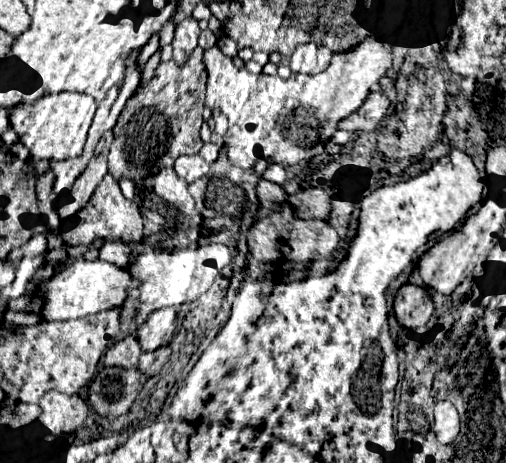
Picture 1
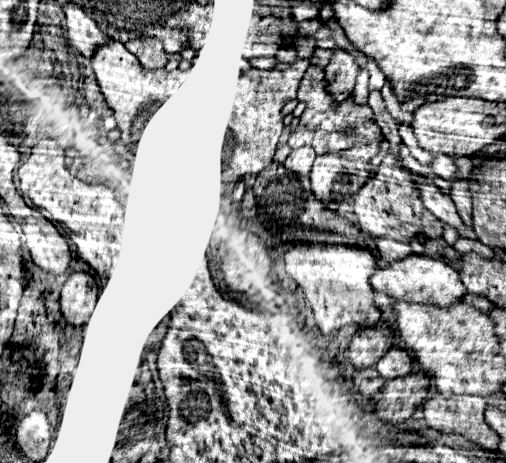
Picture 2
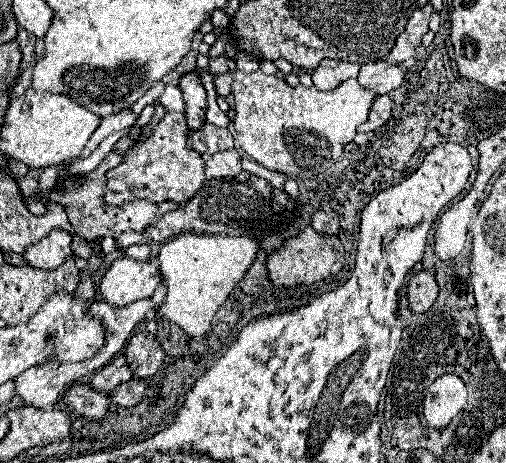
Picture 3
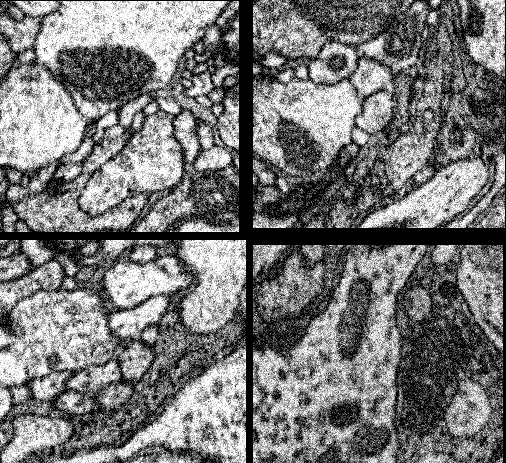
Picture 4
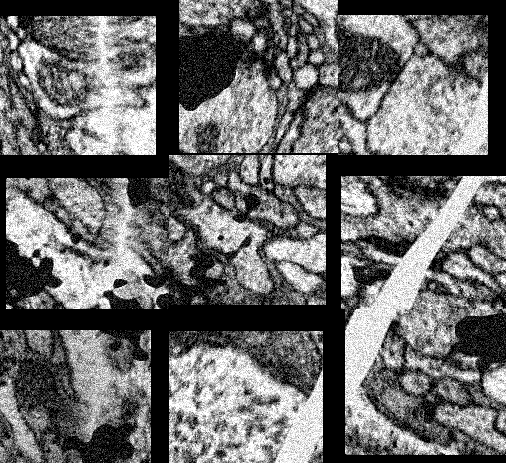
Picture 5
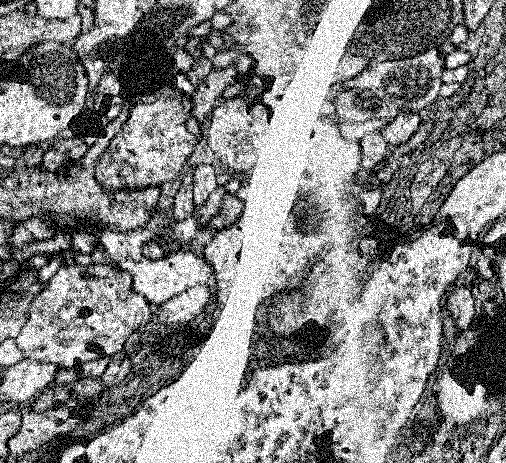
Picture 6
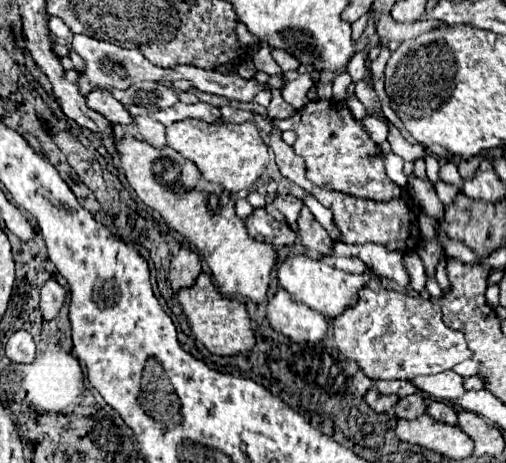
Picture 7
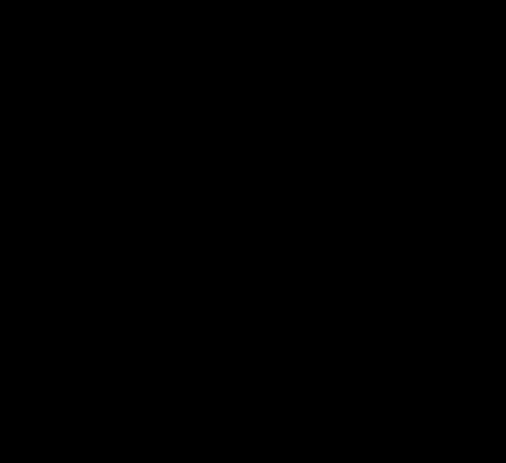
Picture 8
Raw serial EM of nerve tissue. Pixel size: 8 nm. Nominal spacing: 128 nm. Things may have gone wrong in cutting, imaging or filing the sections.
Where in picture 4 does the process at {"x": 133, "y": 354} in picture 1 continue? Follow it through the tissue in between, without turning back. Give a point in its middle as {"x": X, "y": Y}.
{"x": 93, "y": 380}

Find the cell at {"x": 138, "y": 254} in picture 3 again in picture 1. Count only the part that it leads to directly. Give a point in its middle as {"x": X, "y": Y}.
{"x": 118, "y": 253}

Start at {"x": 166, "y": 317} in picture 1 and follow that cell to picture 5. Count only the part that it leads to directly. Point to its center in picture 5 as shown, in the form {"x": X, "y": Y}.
{"x": 392, "y": 353}

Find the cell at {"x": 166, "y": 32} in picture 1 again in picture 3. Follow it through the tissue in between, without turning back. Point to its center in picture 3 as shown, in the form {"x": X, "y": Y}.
{"x": 155, "y": 92}

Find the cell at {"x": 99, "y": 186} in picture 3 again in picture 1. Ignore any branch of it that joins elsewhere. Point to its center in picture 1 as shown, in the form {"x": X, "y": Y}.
{"x": 110, "y": 215}

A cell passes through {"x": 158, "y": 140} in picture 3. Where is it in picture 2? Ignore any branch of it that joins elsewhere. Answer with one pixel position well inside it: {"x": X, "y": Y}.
{"x": 335, "y": 176}

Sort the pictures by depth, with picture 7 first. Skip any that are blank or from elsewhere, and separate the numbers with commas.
7, 6, 5, 4, 3, 2, 1

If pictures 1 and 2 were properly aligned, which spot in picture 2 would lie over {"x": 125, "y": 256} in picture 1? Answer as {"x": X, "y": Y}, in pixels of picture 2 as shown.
{"x": 394, "y": 254}

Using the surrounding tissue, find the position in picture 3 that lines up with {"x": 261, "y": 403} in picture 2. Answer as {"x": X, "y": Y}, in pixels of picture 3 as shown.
{"x": 281, "y": 401}

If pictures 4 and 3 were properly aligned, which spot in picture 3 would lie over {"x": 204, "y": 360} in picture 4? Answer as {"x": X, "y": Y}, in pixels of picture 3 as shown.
{"x": 206, "y": 366}

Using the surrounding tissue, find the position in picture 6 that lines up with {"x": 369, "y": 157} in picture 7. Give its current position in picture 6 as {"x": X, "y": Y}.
{"x": 113, "y": 143}

